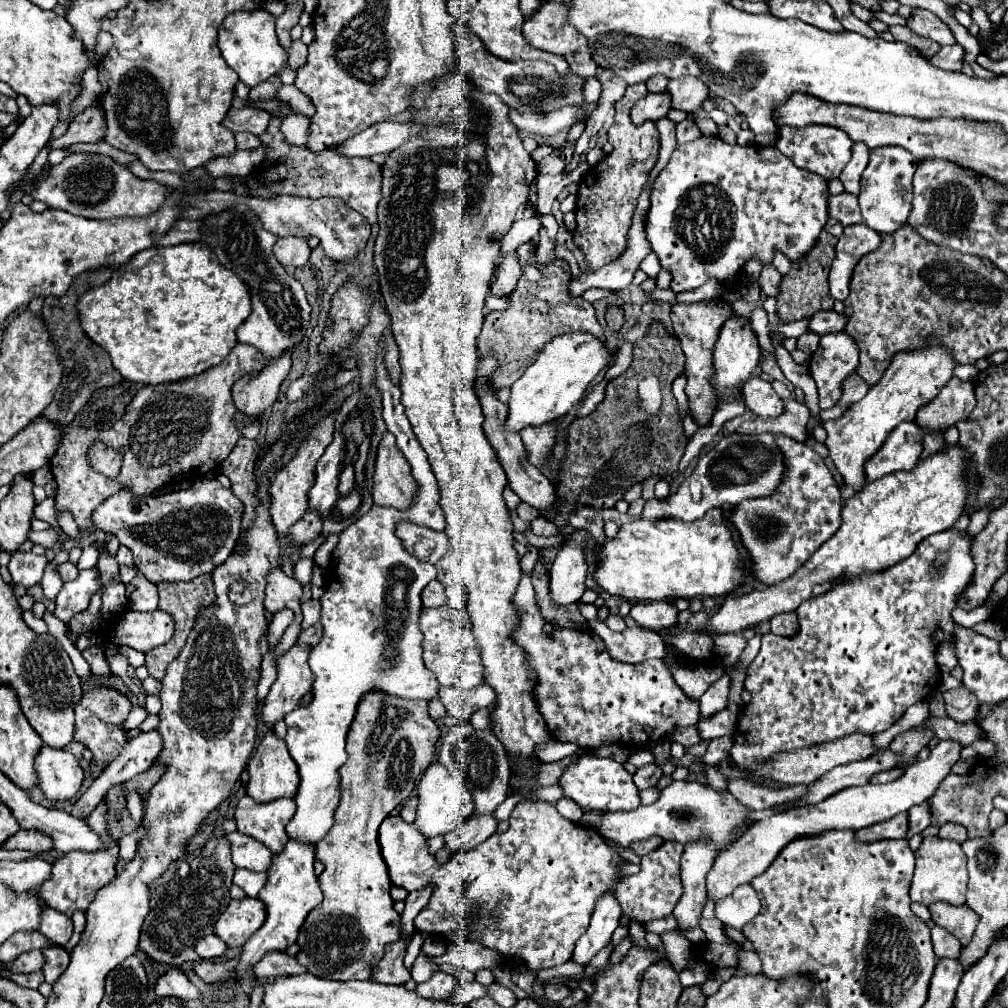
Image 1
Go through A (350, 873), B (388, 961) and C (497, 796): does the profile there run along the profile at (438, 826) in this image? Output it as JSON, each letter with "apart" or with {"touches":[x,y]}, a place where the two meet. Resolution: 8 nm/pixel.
{"A":{"touches":[425,770]},"B":"apart","C":{"touches":[472,800]}}

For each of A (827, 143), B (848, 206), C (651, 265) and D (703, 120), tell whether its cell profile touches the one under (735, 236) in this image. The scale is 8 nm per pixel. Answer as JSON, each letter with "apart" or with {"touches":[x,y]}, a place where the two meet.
{"A":{"touches":[799,166]},"B":{"touches":[828,205]},"C":{"touches":[658,258]},"D":{"touches":[709,136]}}

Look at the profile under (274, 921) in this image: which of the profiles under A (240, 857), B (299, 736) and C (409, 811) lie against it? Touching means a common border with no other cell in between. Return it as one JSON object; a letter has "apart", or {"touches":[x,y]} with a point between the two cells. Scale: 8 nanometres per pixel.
{"A":{"touches":[271,863]},"B":{"touches":[301,840]},"C":"apart"}

